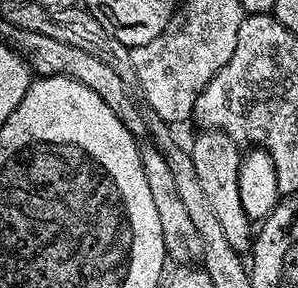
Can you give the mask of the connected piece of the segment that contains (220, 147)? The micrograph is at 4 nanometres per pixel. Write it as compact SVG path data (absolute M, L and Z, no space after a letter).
M202 130L199 133L194 145L189 145L188 151L192 158L192 166L196 166L196 174L200 174L200 186L204 189L212 210L216 210L216 219L224 229L224 238L228 238L228 246L232 246L232 250L240 254L249 253L252 248L252 221L244 210L244 202L240 196L238 175L243 158L240 145L223 132Z

